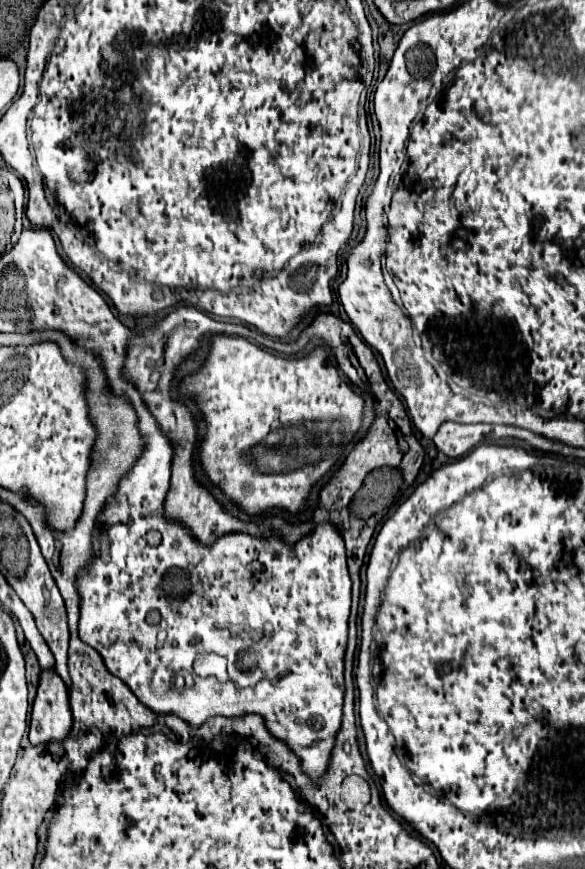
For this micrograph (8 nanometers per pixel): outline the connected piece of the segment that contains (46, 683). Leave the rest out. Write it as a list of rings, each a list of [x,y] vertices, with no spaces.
[[[42,671],[30,717],[32,745],[64,741],[70,735],[74,717],[68,701],[68,687],[64,687],[64,681],[56,677],[56,671]]]

